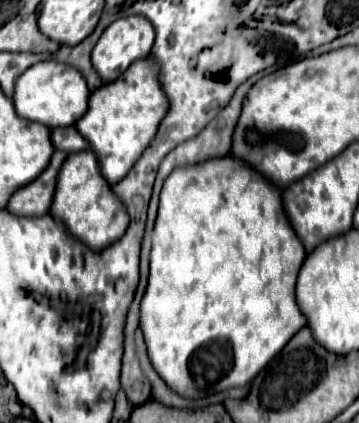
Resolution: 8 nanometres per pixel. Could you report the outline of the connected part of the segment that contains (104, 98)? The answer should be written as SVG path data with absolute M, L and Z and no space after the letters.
M152 59L134 61L126 75L102 85L90 95L90 107L76 123L76 129L90 143L90 149L100 161L102 175L110 185L116 185L140 159L144 149L154 139L158 125L170 109L170 101L160 85L160 65Z

